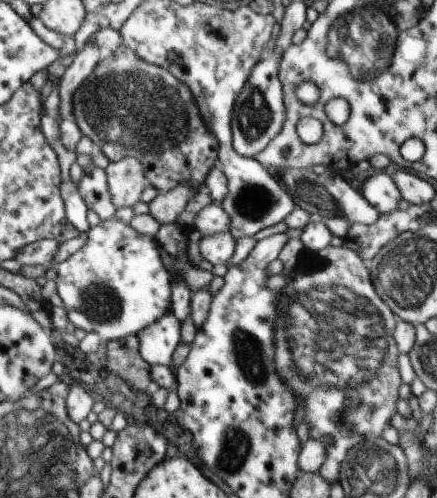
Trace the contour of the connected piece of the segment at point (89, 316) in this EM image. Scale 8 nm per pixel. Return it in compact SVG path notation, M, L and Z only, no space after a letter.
M115 217L90 227L86 238L79 251L55 266L58 296L62 299L68 320L75 328L97 334L105 345L126 336L137 336L138 332L170 312L171 278L162 264L157 249L159 242L155 238L138 233L130 223L126 224Z

